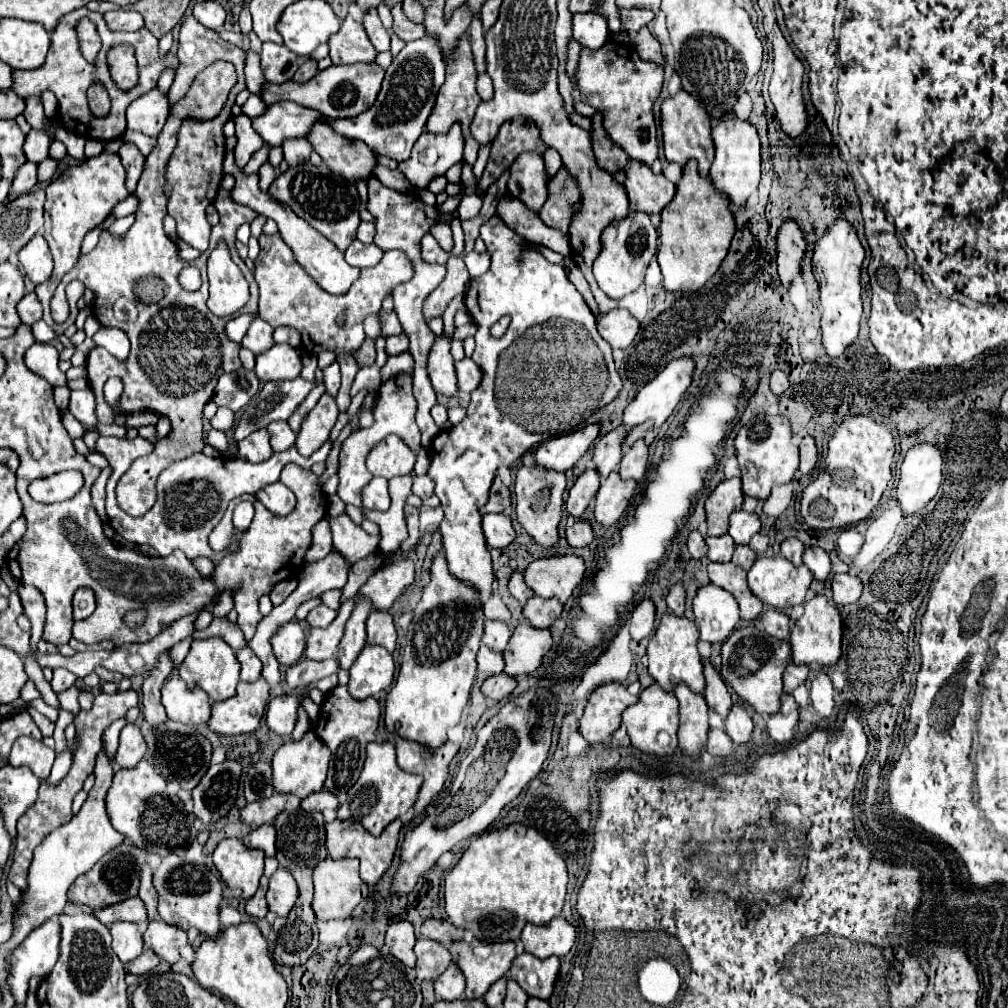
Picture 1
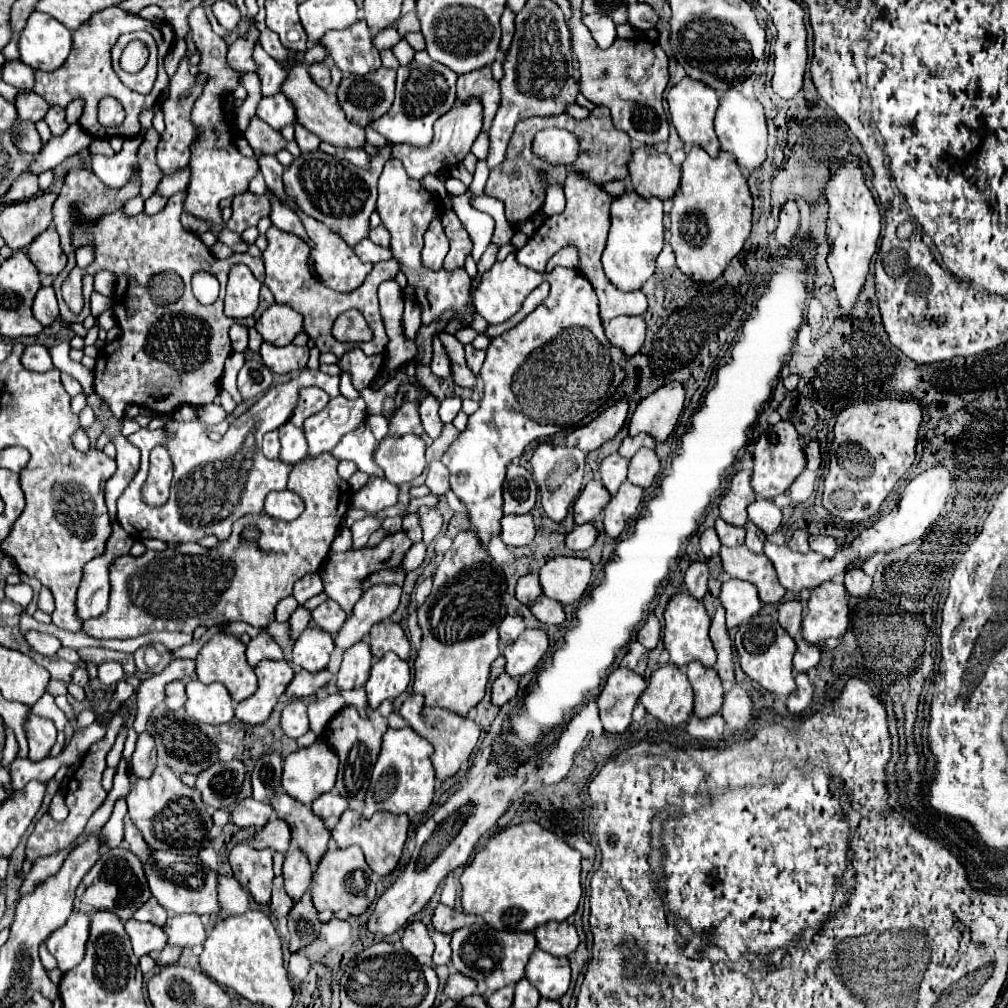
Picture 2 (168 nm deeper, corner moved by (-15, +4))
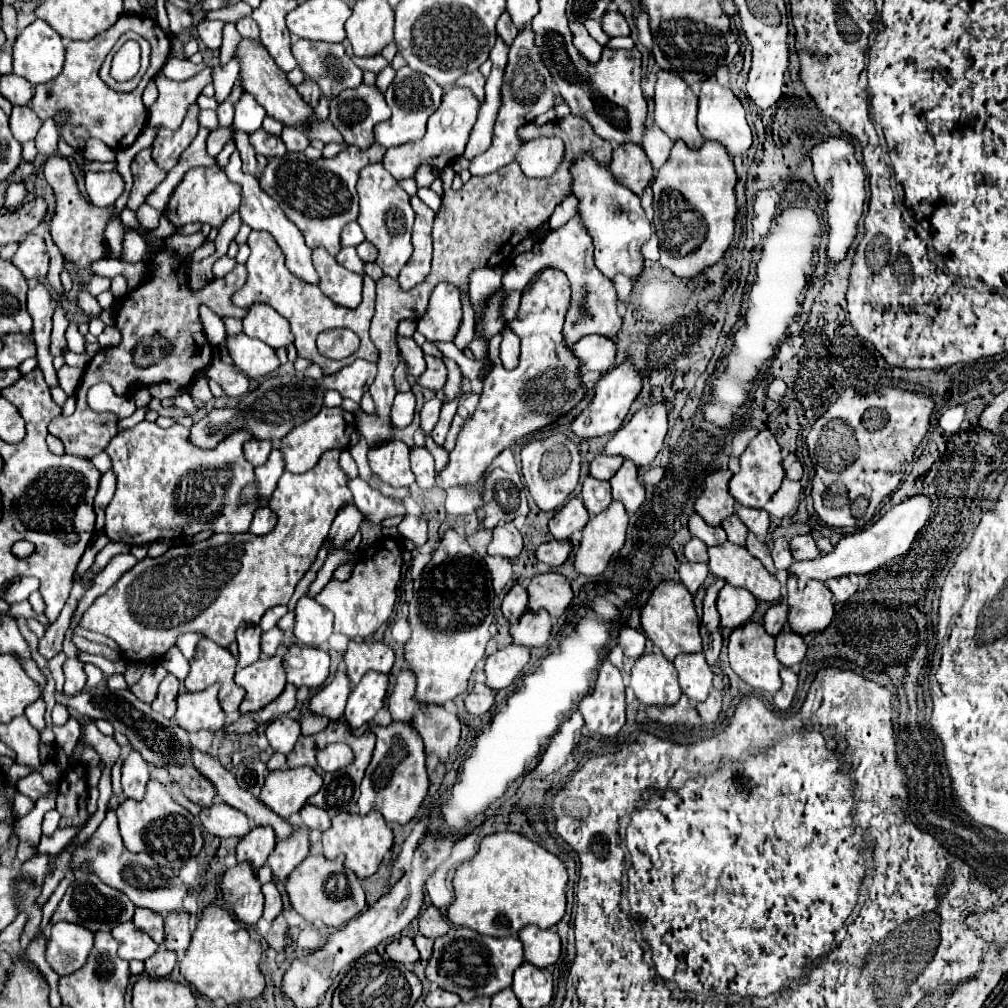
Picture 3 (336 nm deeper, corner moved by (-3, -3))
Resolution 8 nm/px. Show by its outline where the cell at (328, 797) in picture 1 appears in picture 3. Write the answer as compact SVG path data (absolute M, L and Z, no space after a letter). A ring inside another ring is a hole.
M305 804L299 814L301 814L301 820L303 820L303 824L307 828L315 828L315 830L321 830L323 832L331 824L329 814L323 808L317 808L317 806L311 806L311 804Z

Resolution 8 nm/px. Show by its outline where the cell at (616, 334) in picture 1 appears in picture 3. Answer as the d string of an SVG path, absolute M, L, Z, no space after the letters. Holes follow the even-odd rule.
M583 336L571 346L573 356L579 360L579 374L607 372L615 364L615 344L603 336Z

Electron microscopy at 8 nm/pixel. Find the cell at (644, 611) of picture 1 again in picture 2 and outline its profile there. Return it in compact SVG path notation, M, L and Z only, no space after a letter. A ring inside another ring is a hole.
M651 613L647 617L647 621L641 625L641 629L637 633L637 641L641 645L645 645L647 649L653 649L659 643L659 637L661 637L661 621Z

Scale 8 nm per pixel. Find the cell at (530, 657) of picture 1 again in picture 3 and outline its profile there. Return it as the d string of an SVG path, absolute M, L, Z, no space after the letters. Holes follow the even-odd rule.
M509 644L501 648L485 662L485 676L487 676L485 684L493 692L499 692L511 686L527 662L529 662L529 648L523 648L517 644Z

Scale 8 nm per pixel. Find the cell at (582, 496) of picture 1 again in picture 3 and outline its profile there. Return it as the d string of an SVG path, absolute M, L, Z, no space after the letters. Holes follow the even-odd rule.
M569 498L569 502L555 512L549 520L549 532L555 540L567 540L575 530L581 530L589 520L589 514L579 498Z

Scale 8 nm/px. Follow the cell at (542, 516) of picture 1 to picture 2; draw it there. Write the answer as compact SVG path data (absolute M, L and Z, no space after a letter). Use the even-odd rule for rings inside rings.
M539 445L531 457L533 467L533 479L541 491L541 505L547 517L551 521L561 523L567 513L569 505L583 488L583 476L585 473L585 454L575 447L563 447L563 445Z

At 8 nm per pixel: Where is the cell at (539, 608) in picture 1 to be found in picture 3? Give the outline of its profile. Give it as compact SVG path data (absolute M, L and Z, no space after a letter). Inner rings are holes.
M525 612L515 624L511 624L513 642L519 646L543 646L551 634L551 618L547 612Z

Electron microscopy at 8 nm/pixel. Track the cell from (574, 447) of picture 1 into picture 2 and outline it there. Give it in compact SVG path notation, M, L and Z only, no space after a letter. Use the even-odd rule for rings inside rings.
M615 403L597 415L589 425L575 429L567 439L567 447L579 447L583 453L599 449L603 443L613 439L627 419L627 403Z

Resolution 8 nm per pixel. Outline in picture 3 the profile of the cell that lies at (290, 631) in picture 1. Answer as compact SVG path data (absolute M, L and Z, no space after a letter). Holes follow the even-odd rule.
M291 646L285 654L287 682L301 688L321 688L329 678L329 654L321 648Z

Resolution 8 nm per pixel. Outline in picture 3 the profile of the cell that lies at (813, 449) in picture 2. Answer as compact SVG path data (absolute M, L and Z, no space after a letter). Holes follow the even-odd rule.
M787 454L785 456L783 470L785 470L785 478L789 478L789 480L801 480L801 476L803 476L803 466L797 460L795 454Z

